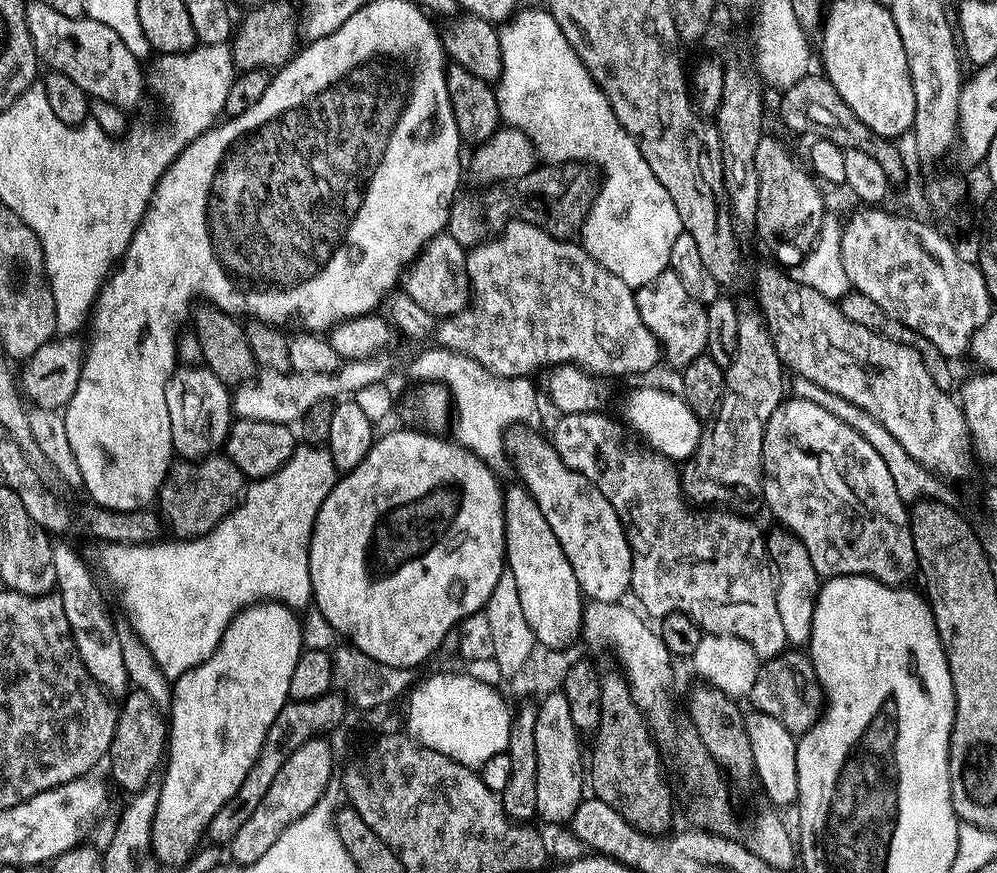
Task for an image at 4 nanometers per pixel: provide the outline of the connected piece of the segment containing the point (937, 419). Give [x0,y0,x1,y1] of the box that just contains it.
[754,267,974,482]

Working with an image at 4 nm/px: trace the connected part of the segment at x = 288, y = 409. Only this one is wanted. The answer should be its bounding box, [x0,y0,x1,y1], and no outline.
[232,354,392,425]

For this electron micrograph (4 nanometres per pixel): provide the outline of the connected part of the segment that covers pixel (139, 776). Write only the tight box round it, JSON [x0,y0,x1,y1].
[106,690,168,794]

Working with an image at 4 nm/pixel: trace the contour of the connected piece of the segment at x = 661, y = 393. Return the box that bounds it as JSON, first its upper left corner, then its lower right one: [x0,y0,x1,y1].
[623,388,702,462]

